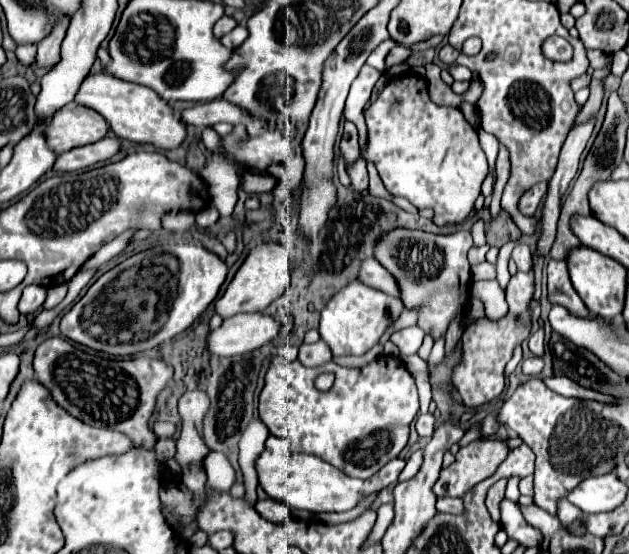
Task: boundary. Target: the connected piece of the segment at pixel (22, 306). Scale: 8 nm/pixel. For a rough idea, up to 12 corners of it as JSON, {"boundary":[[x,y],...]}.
{"boundary":[[37,284],[27,286],[19,300],[25,316],[37,312],[47,290]]}

